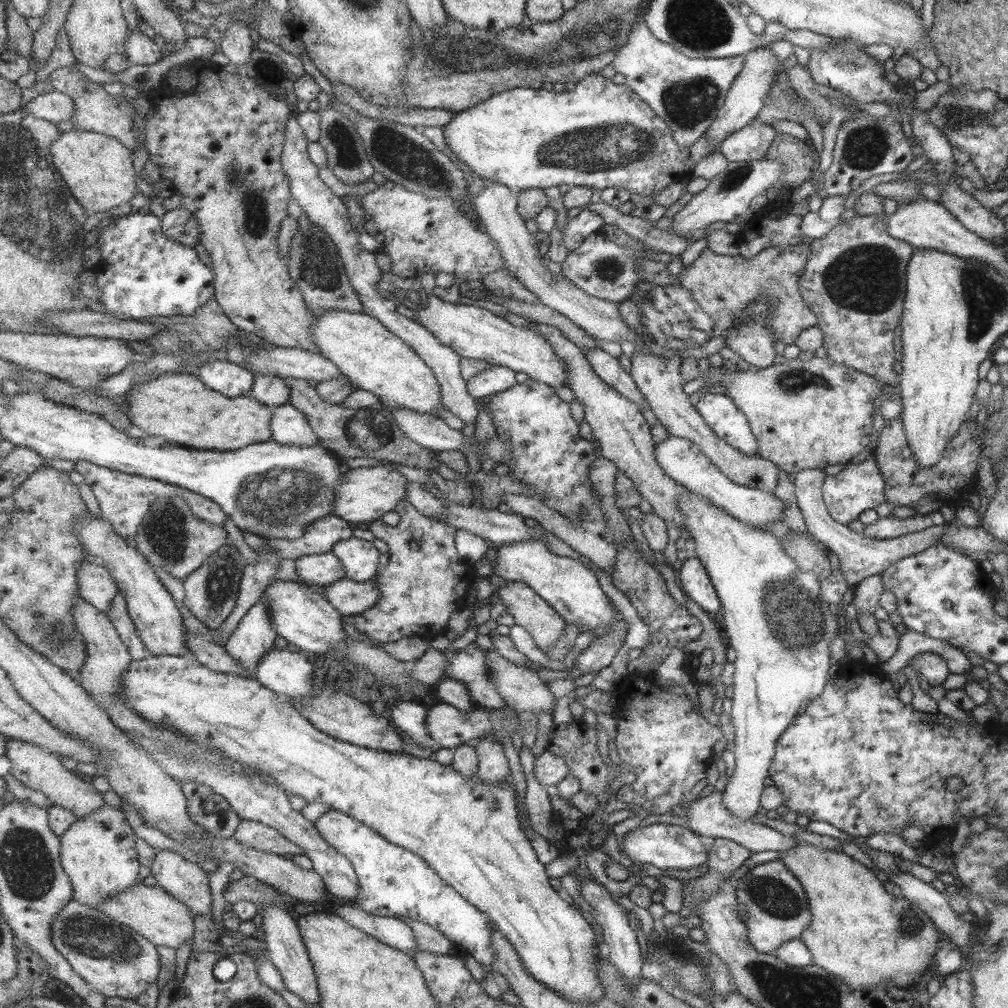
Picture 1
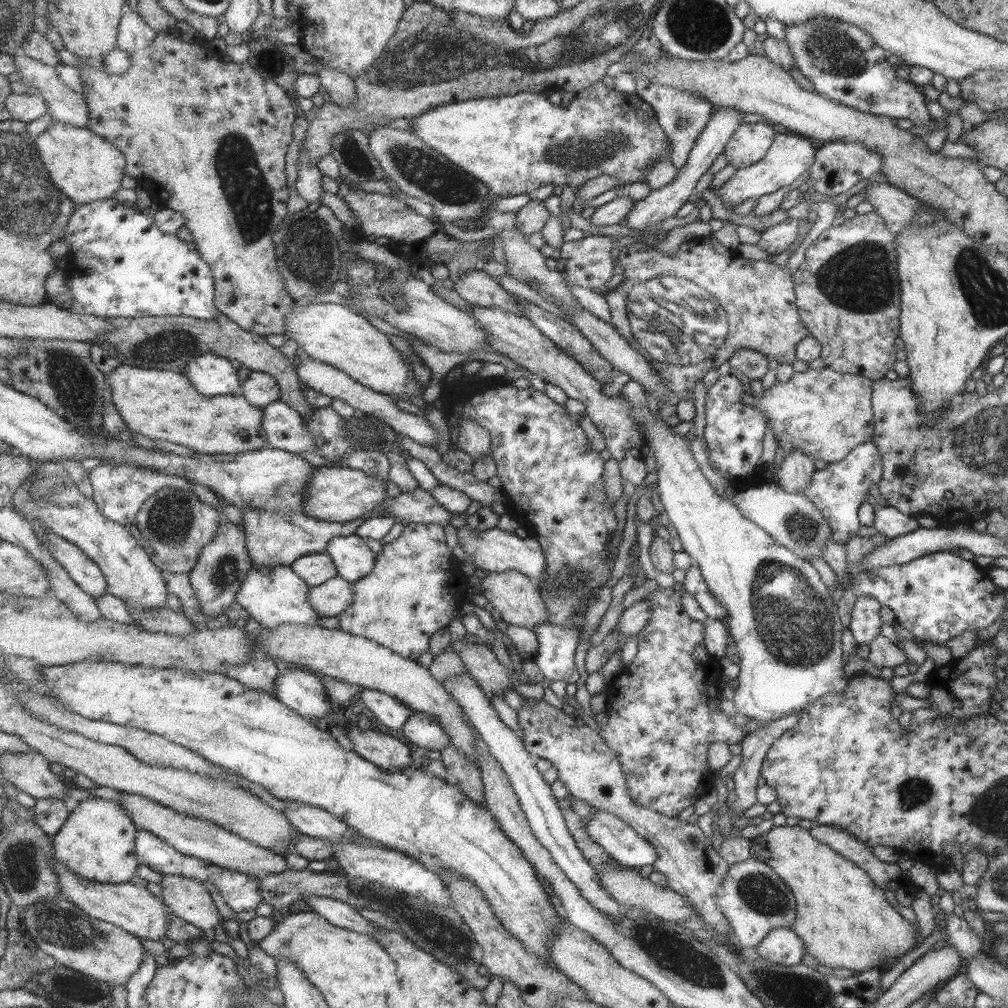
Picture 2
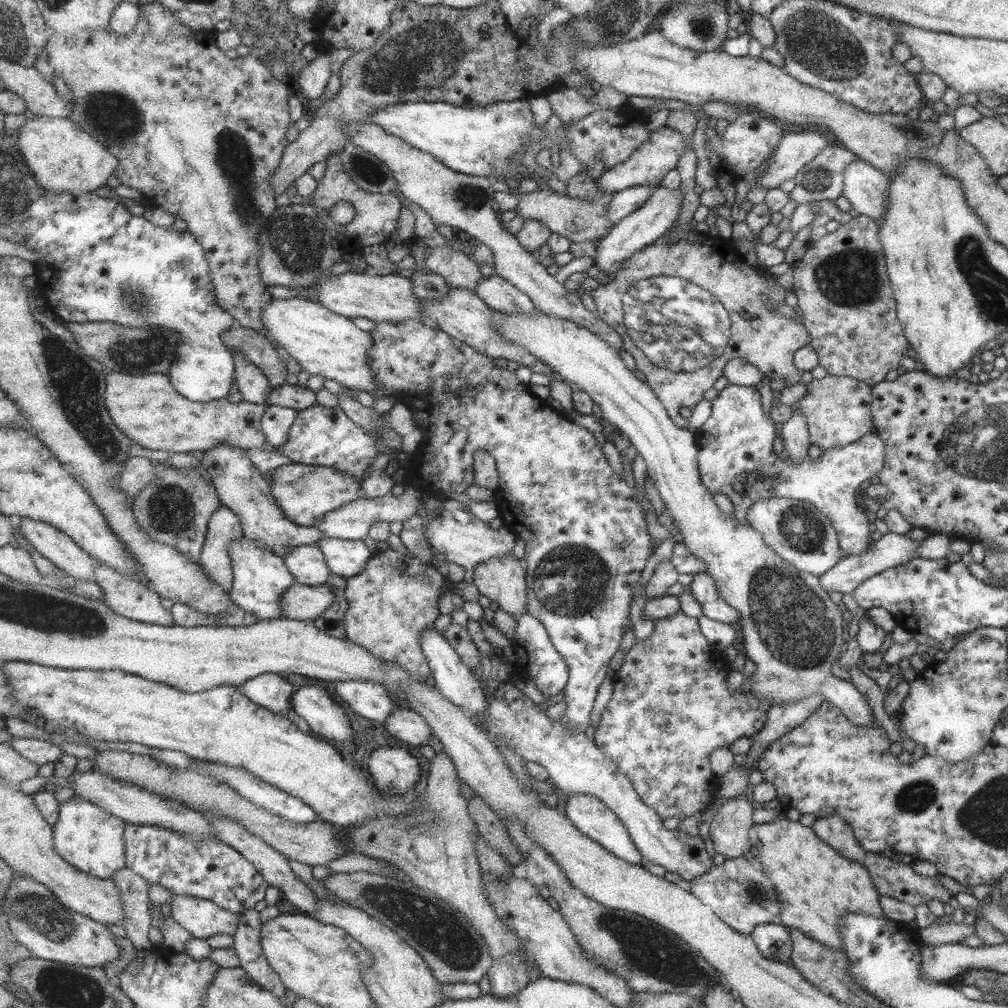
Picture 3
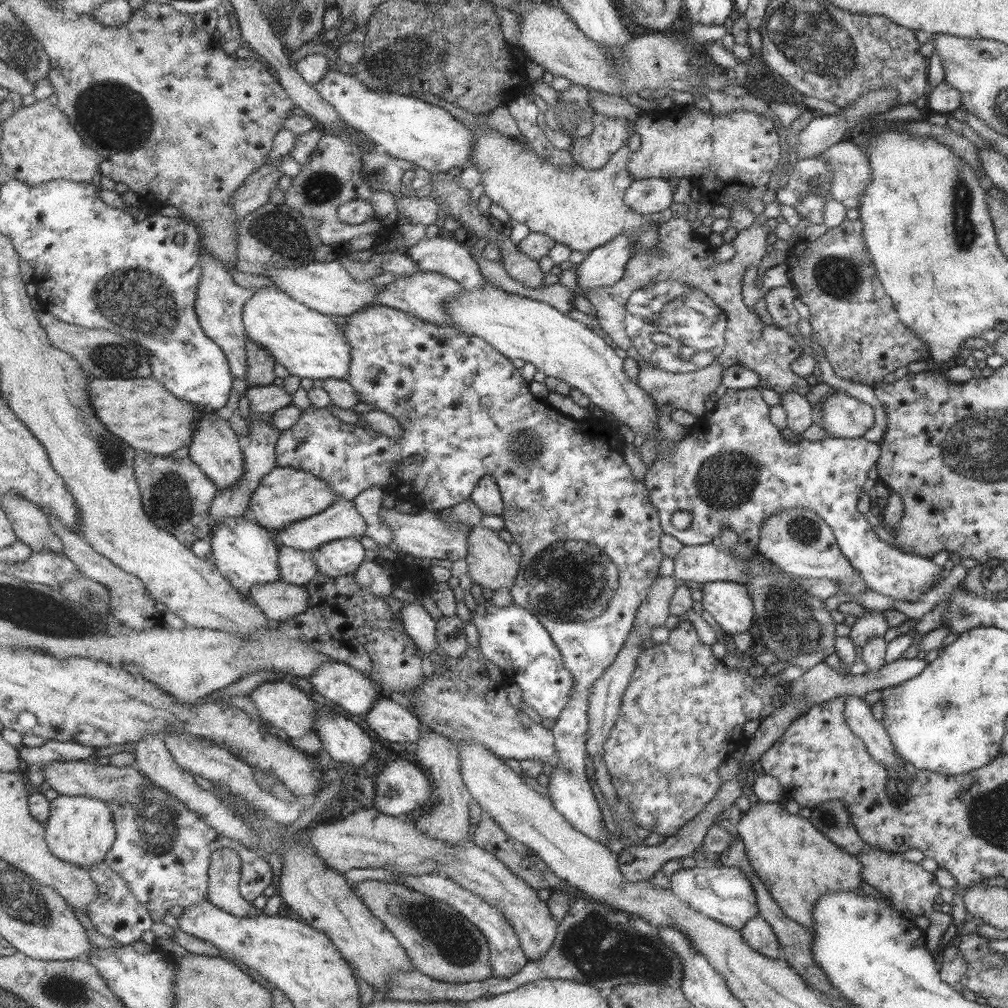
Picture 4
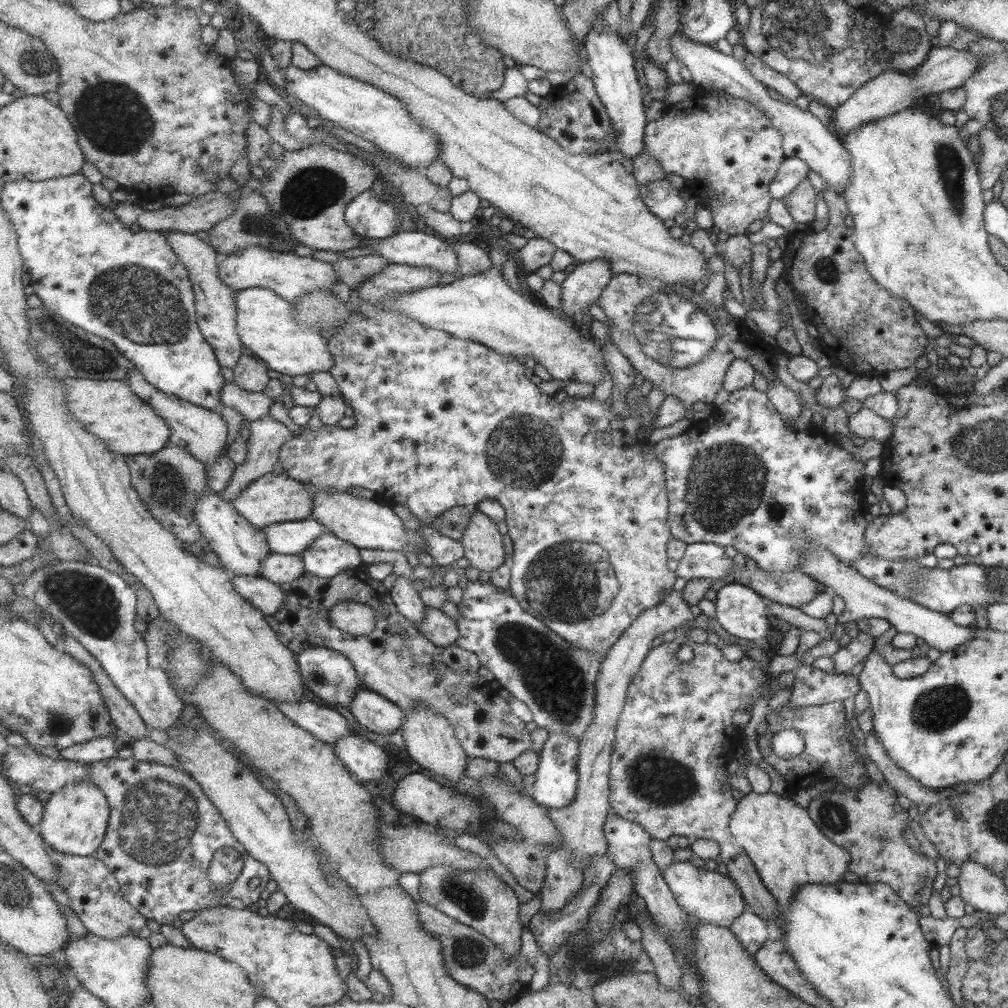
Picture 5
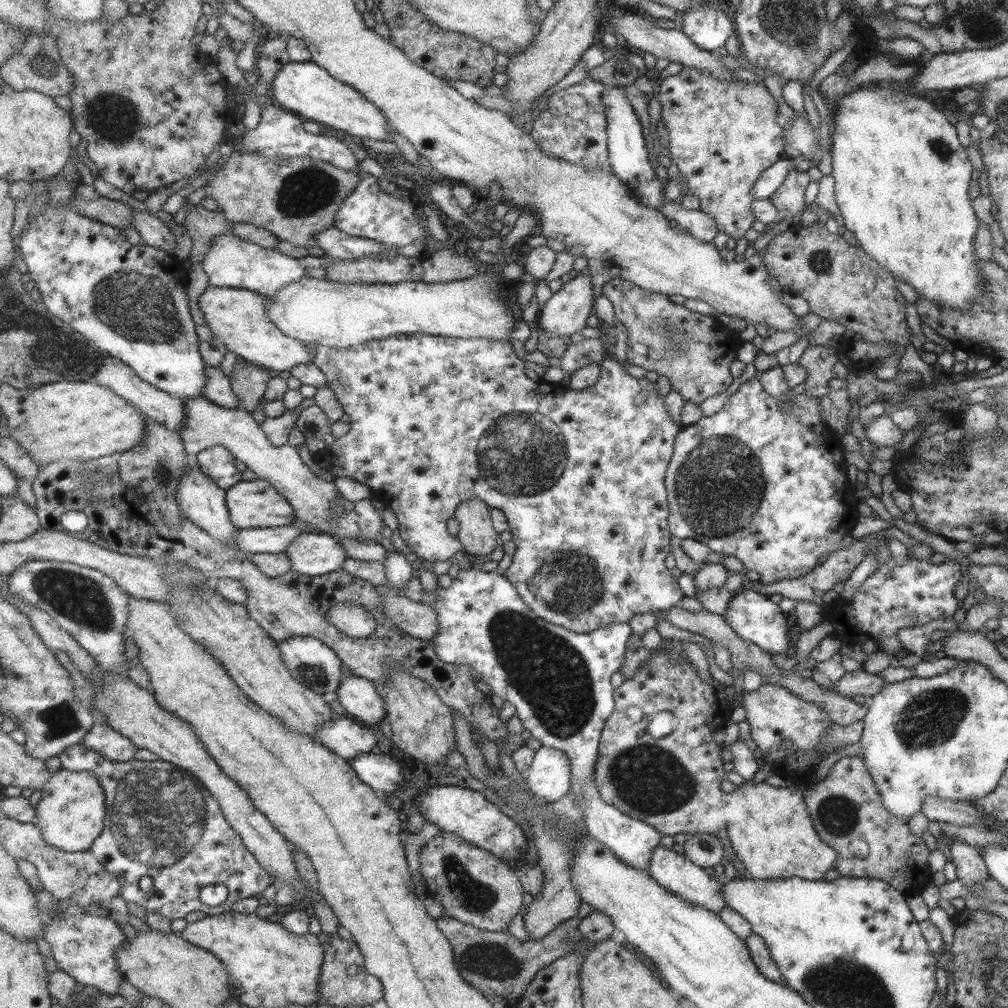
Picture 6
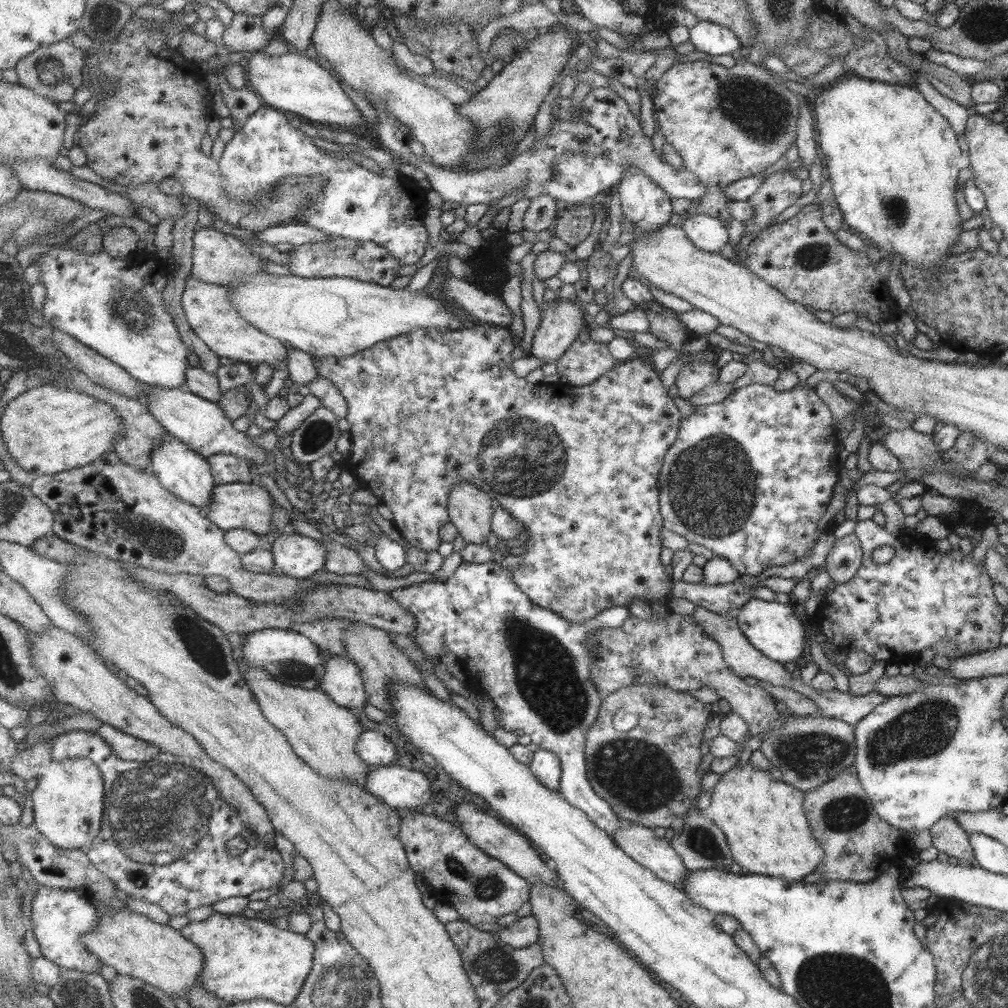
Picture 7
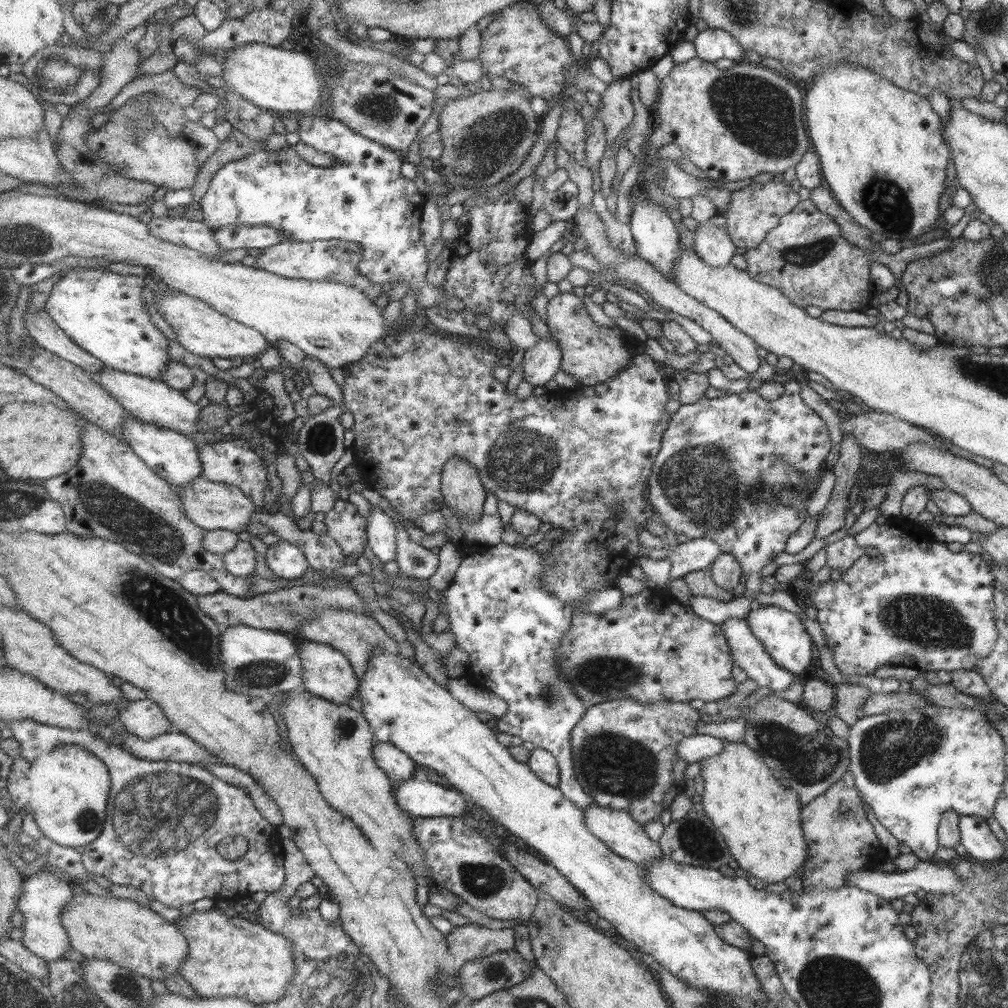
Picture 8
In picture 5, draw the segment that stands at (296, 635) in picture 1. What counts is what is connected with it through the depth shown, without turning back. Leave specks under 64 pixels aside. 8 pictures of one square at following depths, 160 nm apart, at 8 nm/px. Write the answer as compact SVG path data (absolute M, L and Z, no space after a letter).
M205 491L196 500L196 521L204 538L221 557L223 568L233 576L261 576L261 567L272 552L262 529L255 528L241 513L225 500L220 493Z

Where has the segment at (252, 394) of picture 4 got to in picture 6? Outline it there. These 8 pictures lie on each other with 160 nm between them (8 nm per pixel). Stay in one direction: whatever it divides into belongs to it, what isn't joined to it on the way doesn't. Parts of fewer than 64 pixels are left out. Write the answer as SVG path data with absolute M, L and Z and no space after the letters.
M207 367L206 375L204 396L223 408L239 409L240 404L232 387L231 376L223 374L220 367Z

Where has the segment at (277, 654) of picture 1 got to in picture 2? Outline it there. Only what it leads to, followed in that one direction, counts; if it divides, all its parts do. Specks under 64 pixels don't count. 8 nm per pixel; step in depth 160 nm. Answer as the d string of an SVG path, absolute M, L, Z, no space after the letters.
M286 670L275 683L276 697L301 716L327 716L333 710L320 675L303 670Z

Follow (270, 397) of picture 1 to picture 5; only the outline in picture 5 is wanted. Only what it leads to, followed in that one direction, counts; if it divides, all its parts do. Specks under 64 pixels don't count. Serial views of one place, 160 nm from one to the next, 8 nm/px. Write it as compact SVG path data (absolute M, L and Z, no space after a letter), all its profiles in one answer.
M162 231L162 234L187 266L196 294L196 311L201 332L212 344L219 364L233 369L236 362L245 354L246 348L236 329L236 291L225 285L219 277L219 264L222 257L205 239L199 240L195 234L179 231Z

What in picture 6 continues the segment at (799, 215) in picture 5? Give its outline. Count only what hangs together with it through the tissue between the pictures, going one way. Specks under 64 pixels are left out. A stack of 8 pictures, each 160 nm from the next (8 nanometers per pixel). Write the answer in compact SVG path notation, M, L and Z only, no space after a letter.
M795 169L789 170L785 180L769 196L769 203L775 207L782 217L796 219L804 209L803 194L809 181L806 172L799 172Z

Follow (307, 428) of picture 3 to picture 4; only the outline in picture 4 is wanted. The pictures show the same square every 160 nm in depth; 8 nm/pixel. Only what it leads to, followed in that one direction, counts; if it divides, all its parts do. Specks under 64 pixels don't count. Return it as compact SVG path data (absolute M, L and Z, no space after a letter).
M369 305L361 308L348 316L347 322L342 326L342 331L351 347L351 366L347 380L354 386L358 392L360 400L365 404L373 406L373 410L383 411L390 417L393 417L402 427L402 435L398 439L393 436L385 436L385 432L377 432L369 427L362 428L355 424L342 422L333 417L328 409L317 409L313 404L301 411L301 419L293 428L282 431L279 439L276 455L278 464L283 467L293 467L305 472L312 472L321 480L324 480L334 490L337 498L347 501L354 501L363 491L369 490L373 486L381 486L385 490L396 496L396 500L412 502L420 510L439 510L450 509L466 500L472 498L473 491L479 486L485 476L494 476L495 482L499 485L503 497L503 530L508 530L512 535L513 542L516 542L522 551L520 561L520 571L515 579L515 587L509 590L513 598L513 603L525 608L535 614L541 624L547 629L553 644L556 644L557 652L564 662L564 667L573 677L573 688L571 688L568 702L561 715L556 718L552 726L553 751L557 755L558 766L553 768L548 784L548 799L552 801L553 808L560 812L560 815L572 825L574 829L584 833L585 836L592 838L606 846L606 833L604 832L601 813L591 786L585 777L585 752L587 750L587 732L588 732L588 692L593 686L593 682L603 676L605 668L616 659L617 652L621 650L621 644L625 642L627 634L633 627L633 618L637 612L637 606L645 600L649 587L659 578L659 562L663 554L659 552L659 536L663 531L660 524L658 510L650 501L648 490L637 482L627 464L623 460L607 460L609 456L605 454L621 454L619 450L583 450L585 444L589 444L589 438L599 438L601 434L591 434L587 436L587 426L589 430L603 430L602 422L597 422L596 418L590 417L582 420L571 420L565 416L559 416L557 422L553 422L553 410L545 408L539 398L531 394L529 381L523 378L521 367L513 366L513 362L507 356L503 356L492 344L483 340L479 336L466 334L458 327L436 325L421 320L408 312L403 312L396 308L389 308L383 305Z

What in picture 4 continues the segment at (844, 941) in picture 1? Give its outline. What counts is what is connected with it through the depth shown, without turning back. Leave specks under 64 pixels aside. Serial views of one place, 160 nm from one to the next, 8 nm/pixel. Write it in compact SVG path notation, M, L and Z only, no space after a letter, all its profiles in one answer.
M759 801L750 806L742 813L737 834L765 890L781 912L797 924L810 928L812 904L819 896L829 892L860 892L860 861L833 844L808 819L797 813L790 814L778 803Z

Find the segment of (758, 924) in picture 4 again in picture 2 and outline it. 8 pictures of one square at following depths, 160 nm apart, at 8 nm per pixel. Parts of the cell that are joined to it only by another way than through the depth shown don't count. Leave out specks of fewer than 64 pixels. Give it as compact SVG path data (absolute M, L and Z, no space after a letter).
M779 927L765 935L753 950L761 958L793 966L800 963L804 954L804 944L791 929Z

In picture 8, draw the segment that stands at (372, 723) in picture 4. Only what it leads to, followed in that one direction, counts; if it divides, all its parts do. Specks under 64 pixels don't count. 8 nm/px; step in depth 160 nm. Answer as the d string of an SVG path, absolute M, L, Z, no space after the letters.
M304 638L298 639L299 653L305 671L304 688L311 694L333 701L335 704L347 704L349 698L358 696L360 688L359 677L356 676L350 660L344 656L340 650L333 648L327 644L319 644L318 642L308 641Z

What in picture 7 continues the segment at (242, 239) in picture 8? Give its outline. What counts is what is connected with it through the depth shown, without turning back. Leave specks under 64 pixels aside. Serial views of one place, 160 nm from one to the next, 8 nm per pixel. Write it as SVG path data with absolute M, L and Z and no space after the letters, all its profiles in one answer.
M289 222L285 225L272 226L254 233L264 243L272 246L287 242L298 247L307 243L318 243L336 238L335 236L329 236L321 232L318 228L313 228L299 222Z

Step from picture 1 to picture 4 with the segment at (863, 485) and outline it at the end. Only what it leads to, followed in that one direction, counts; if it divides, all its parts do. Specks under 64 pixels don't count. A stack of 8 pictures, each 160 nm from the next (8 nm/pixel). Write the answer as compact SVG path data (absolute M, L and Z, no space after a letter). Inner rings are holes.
M755 388L743 390L726 389L724 394L710 403L707 414L699 417L687 428L685 436L674 444L674 449L662 457L655 457L644 475L645 488L650 501L658 510L663 532L678 540L682 545L700 545L717 541L723 528L731 528L738 542L757 547L760 540L760 524L766 518L790 508L812 510L831 529L839 552L860 574L862 581L873 592L891 600L919 600L922 588L929 590L930 584L943 578L945 571L931 559L889 548L881 542L867 520L855 512L861 486L867 470L880 456L880 445L869 442L866 437L854 439L825 436L823 442L787 444L784 432L769 422L769 406L761 400ZM675 510L685 510L691 516L687 529L678 530L669 518Z

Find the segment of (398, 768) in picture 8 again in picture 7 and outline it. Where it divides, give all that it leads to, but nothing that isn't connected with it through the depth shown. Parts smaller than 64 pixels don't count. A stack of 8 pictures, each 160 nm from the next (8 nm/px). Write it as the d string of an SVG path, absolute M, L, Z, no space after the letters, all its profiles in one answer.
M367 728L357 743L357 754L361 759L374 766L388 766L399 764L401 754L391 738L382 733Z

